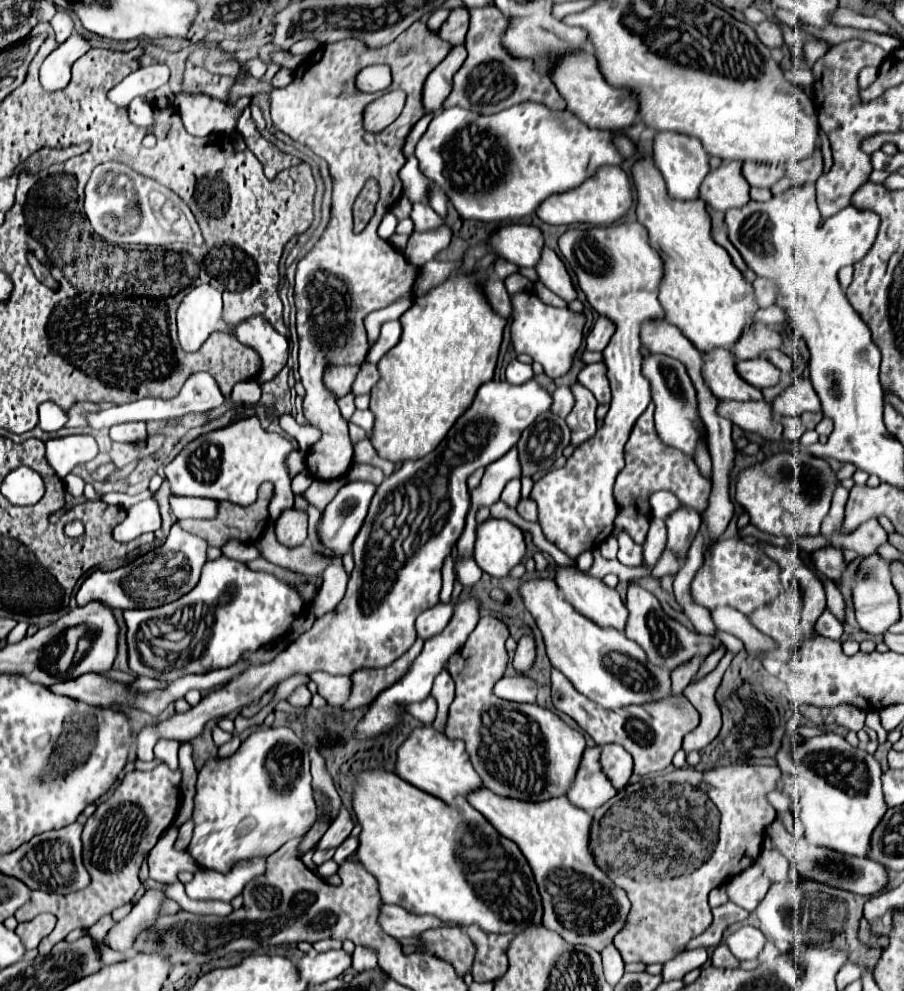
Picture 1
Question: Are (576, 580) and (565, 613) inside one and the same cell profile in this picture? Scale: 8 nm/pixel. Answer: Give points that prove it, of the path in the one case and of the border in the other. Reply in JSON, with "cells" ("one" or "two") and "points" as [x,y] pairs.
{"cells":"two","points":[[554,580],[562,597],[583,616],[590,618],[599,626],[613,627],[615,630],[624,631]]}

